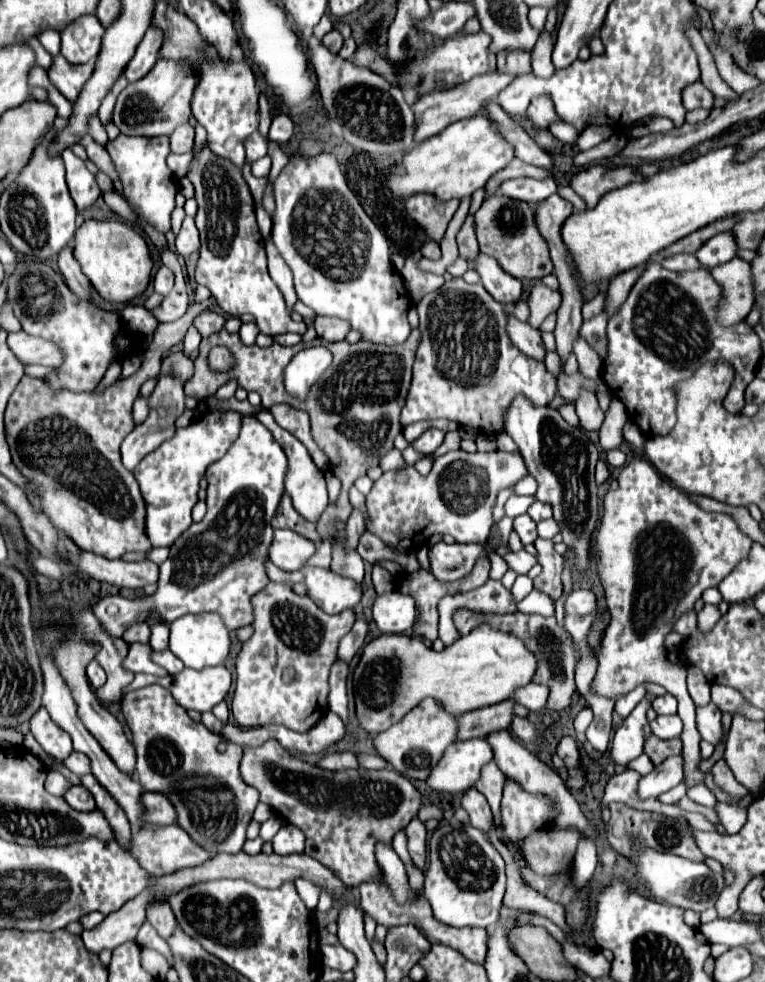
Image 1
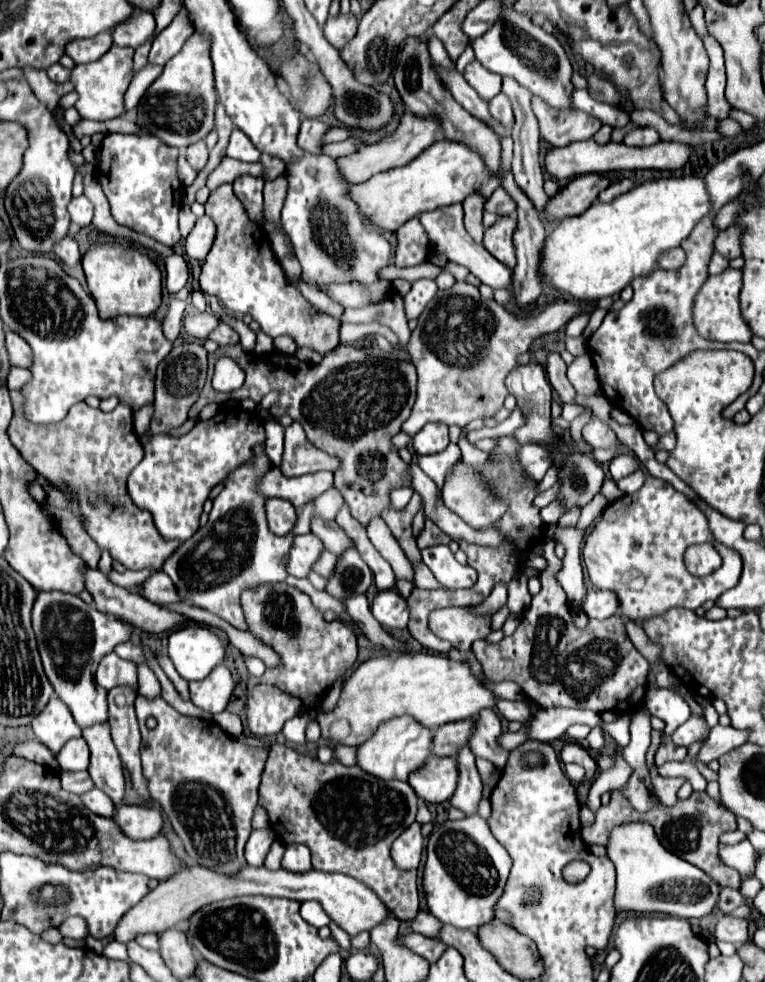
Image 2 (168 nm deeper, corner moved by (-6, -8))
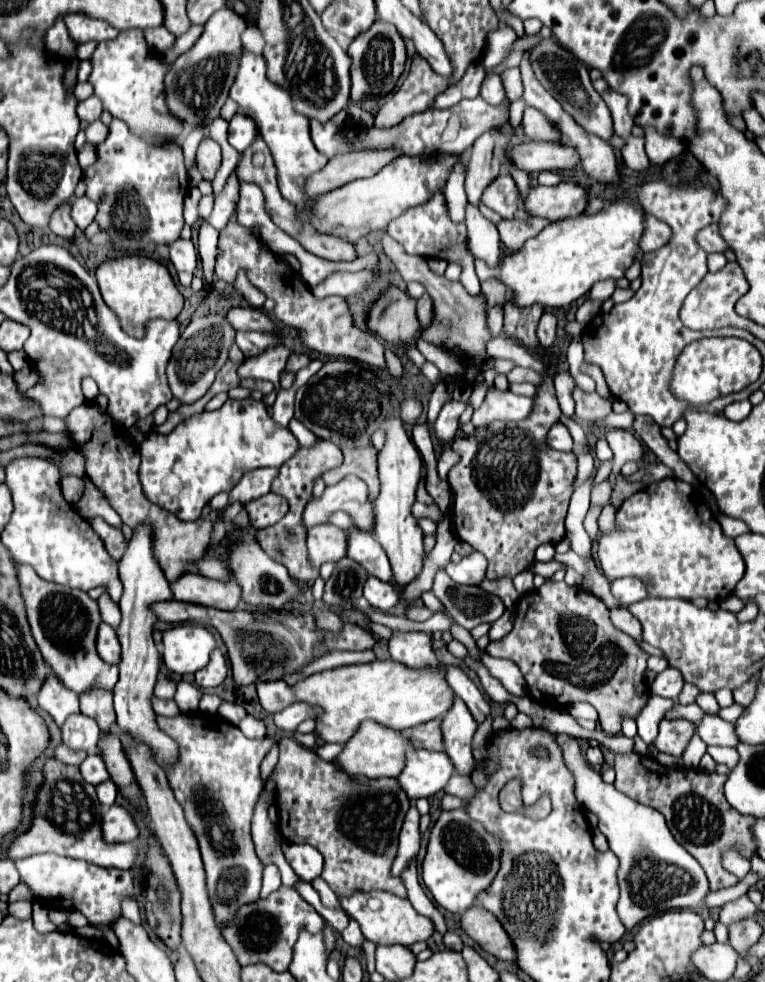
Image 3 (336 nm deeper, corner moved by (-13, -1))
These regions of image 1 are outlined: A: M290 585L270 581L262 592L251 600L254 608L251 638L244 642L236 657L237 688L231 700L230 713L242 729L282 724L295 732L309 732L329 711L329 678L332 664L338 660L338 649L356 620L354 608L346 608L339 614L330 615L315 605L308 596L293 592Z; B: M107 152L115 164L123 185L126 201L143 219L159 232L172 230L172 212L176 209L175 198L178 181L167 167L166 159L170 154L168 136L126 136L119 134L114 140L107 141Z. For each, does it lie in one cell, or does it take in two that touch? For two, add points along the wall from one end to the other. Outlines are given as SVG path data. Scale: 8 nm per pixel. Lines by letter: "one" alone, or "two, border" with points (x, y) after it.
A: one
B: one

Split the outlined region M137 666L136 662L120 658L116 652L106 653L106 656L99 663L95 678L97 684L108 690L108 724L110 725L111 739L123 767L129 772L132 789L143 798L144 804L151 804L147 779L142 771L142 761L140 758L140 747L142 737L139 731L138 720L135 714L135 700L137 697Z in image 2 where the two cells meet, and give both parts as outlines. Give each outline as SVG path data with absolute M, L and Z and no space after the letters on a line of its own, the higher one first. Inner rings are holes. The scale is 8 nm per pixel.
M116 652L106 653L95 673L97 684L108 691L116 686L126 686L137 692L137 666L136 662L120 658Z
M116 686L109 690L108 724L121 763L129 772L132 789L143 798L144 804L151 804L140 758L142 737L134 707L137 695L134 689L126 686Z

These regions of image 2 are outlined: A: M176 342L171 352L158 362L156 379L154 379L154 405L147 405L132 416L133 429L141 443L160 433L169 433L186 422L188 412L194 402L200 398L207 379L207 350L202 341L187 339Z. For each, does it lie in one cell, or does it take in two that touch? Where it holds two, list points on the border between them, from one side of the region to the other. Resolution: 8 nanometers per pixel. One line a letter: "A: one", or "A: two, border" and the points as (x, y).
A: two, border (154, 405), (148, 429), (140, 439)

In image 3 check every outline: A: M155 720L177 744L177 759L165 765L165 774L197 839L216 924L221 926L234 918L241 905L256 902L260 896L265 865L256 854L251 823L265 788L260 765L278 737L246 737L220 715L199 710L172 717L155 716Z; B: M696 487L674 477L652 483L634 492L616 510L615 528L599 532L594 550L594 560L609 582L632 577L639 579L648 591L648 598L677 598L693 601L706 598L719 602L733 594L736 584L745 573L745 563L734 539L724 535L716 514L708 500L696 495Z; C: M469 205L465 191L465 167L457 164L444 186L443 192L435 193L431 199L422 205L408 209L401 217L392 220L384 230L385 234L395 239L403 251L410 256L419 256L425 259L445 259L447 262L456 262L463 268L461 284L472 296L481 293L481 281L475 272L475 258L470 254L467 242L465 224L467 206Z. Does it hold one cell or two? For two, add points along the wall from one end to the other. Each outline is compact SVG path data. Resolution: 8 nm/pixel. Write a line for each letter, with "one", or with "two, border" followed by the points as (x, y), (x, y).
A: one
B: one
C: two, border (443, 192), (448, 217), (454, 222), (464, 223)

